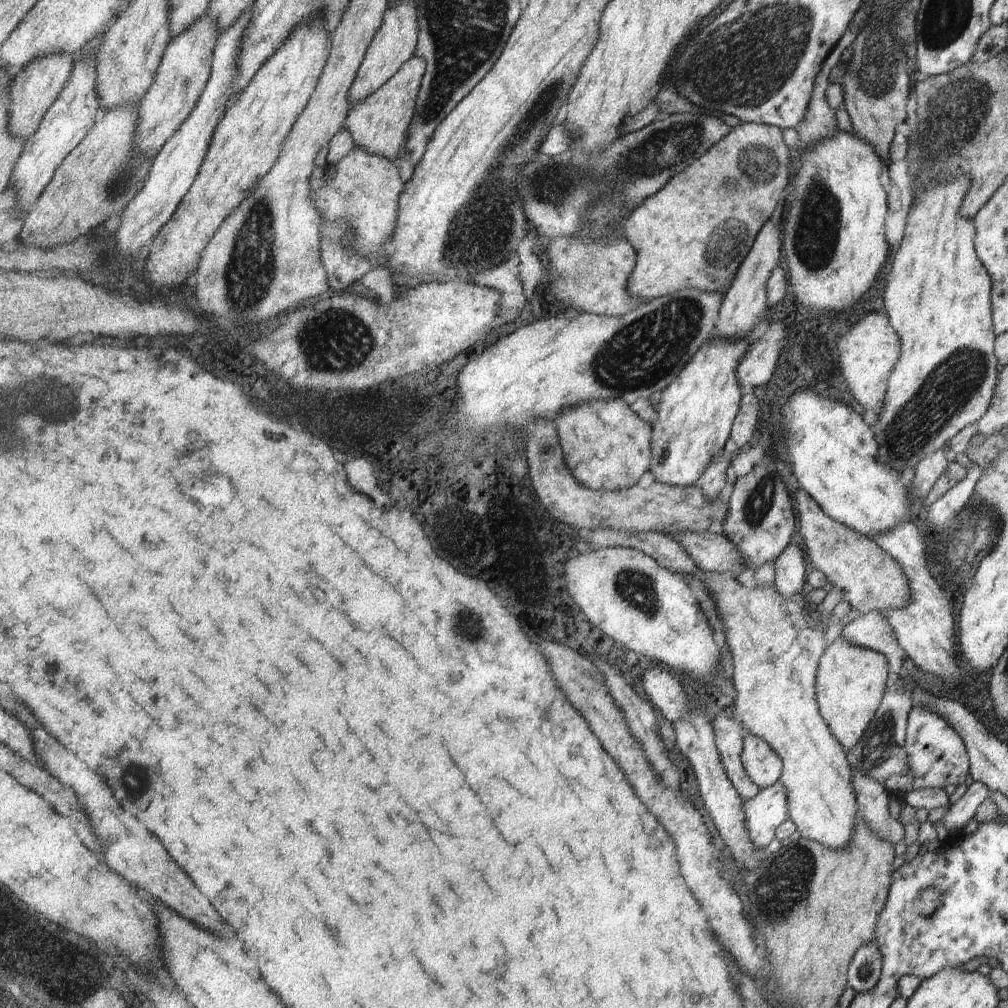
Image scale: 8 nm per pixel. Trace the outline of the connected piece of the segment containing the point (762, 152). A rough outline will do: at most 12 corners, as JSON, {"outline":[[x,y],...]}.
{"outline":[[740,123],[624,222],[645,300],[726,292],[787,186]]}

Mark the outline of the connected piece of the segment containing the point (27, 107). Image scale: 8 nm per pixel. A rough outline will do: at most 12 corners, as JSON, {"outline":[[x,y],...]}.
{"outline":[[73,54],[35,58],[11,85],[11,136],[31,139],[71,79]]}

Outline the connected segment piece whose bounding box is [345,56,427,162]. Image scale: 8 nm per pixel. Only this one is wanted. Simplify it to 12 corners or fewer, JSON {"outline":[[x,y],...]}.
{"outline":[[413,56],[351,108],[357,146],[401,159],[426,70]]}

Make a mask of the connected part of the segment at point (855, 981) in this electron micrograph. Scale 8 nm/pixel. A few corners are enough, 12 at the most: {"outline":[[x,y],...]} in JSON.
{"outline":[[873,944],[855,950],[847,984],[854,994],[875,988],[881,956]]}

